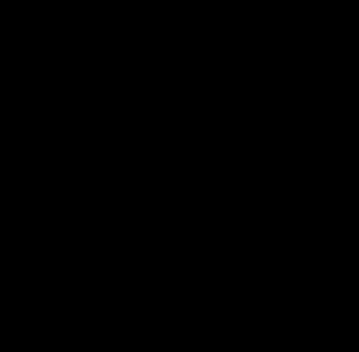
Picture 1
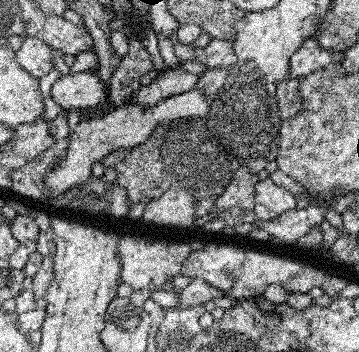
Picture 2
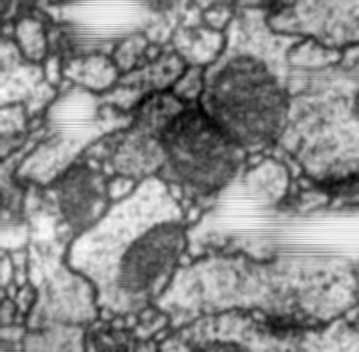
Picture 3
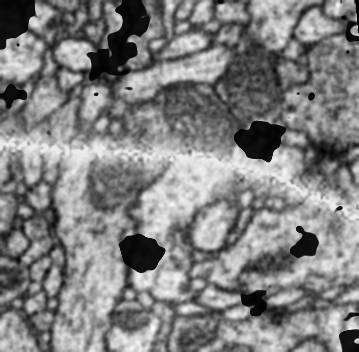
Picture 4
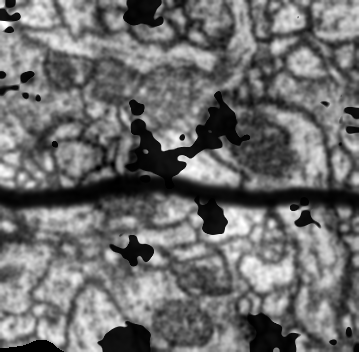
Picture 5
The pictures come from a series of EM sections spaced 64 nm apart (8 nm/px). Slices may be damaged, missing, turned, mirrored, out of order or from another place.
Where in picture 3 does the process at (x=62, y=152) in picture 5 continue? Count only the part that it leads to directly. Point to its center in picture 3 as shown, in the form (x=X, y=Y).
(x=267, y=184)

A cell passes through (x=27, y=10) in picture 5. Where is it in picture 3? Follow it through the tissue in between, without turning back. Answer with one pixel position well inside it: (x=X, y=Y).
(x=309, y=55)

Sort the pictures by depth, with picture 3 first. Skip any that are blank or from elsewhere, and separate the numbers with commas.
3, 2, 4, 5

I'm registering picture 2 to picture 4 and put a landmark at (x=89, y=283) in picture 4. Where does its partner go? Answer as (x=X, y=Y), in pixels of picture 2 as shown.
(x=81, y=280)

